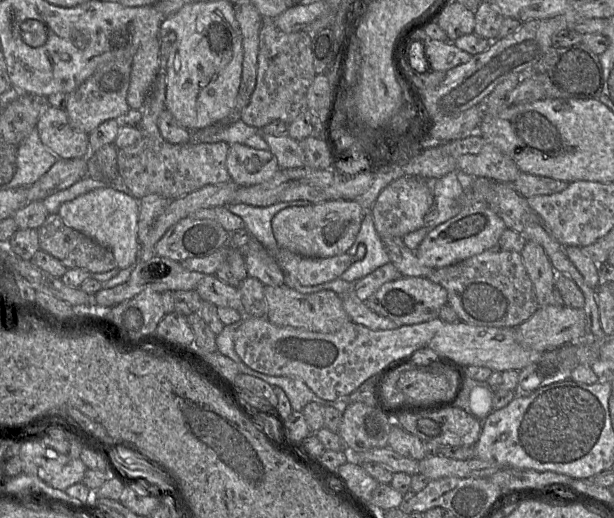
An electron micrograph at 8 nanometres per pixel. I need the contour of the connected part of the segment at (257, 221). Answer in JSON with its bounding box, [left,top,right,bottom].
[227,200,311,253]

